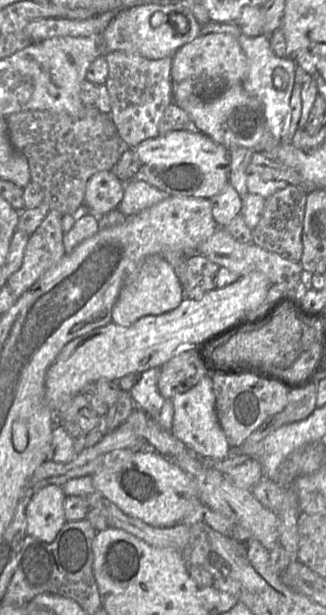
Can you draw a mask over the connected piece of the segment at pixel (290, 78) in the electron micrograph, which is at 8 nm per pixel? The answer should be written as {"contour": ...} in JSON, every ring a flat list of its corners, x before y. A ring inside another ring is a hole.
{"contour":[[209,20,201,25,200,34,228,33,238,37,239,44,248,60,248,73,242,81,247,93,255,97,261,104,267,126,274,137,281,136,282,126,289,110,290,97,295,83,296,62,292,57,277,56,271,49,268,35,240,35,236,22,214,22]]}

